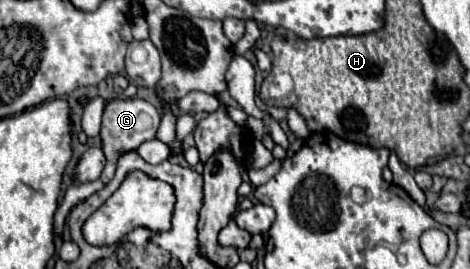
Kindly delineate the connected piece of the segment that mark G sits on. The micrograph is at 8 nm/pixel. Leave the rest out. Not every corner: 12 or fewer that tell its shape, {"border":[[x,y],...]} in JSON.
{"border":[[110,100],[102,118],[106,168],[88,192],[108,184],[120,154],[152,140],[158,110],[142,100]]}

